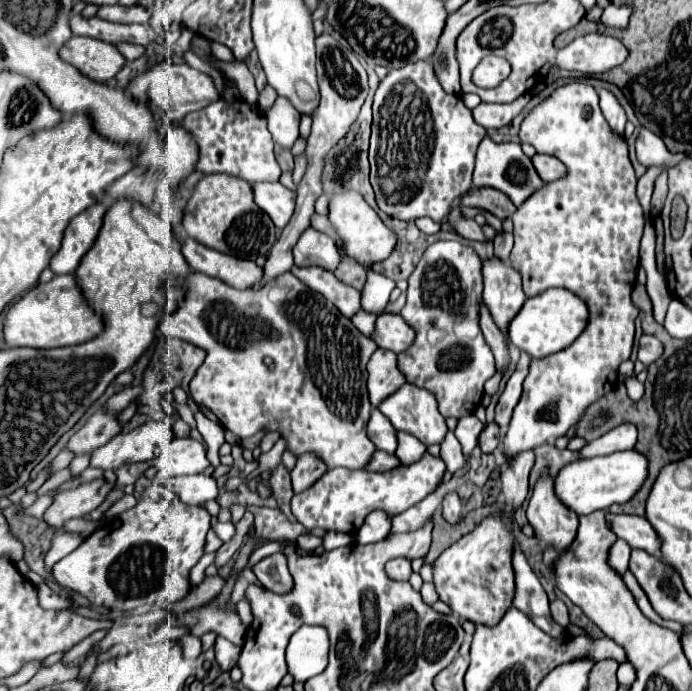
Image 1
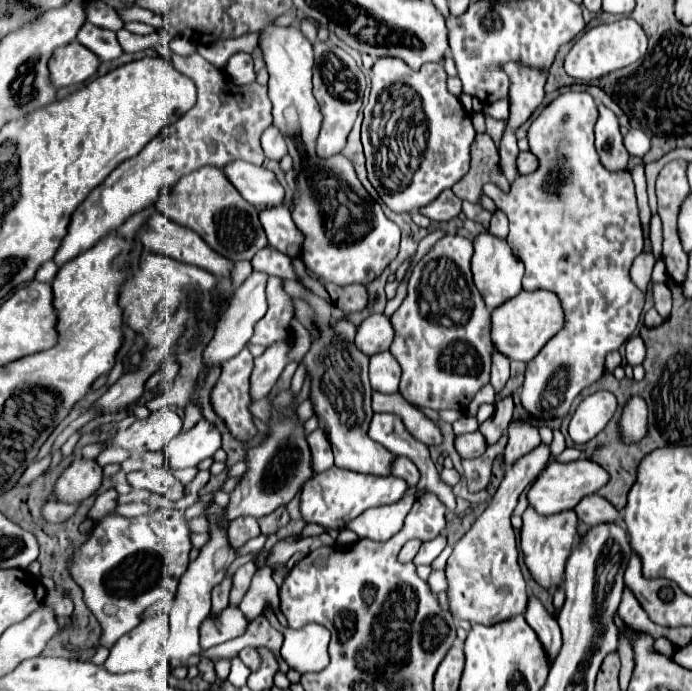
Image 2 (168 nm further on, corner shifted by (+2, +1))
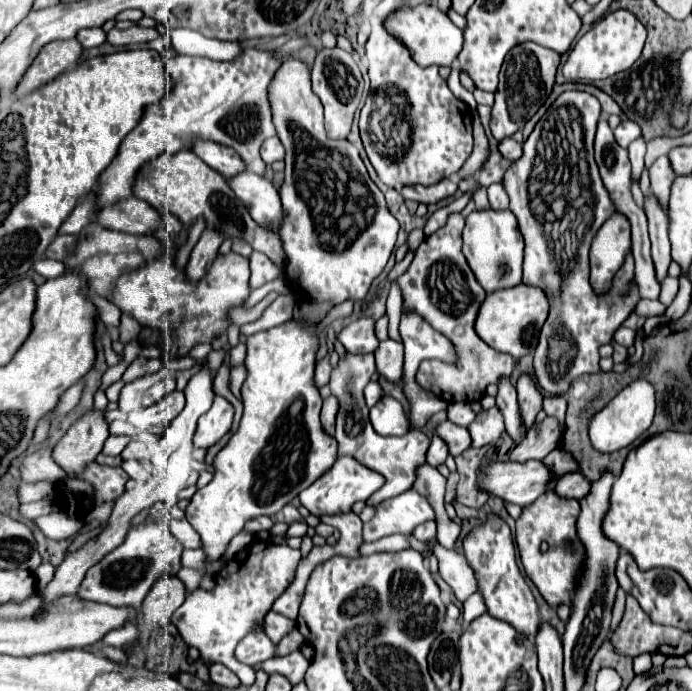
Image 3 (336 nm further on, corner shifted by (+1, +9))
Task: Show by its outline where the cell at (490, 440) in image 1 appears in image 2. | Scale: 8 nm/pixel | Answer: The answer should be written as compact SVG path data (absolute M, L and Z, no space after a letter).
M480 432L460 434L454 440L454 448L460 454L460 458L478 458L486 450L486 442L484 442L484 438L482 438Z

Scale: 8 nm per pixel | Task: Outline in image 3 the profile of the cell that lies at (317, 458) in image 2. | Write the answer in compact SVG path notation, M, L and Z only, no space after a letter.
M329 396L325 402L323 402L323 410L321 410L321 424L323 424L323 430L327 434L335 434L335 414L337 414L337 400L333 396Z

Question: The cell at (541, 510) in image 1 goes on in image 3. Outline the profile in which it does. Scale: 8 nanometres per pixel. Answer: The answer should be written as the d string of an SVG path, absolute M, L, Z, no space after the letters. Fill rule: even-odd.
M555 492L543 494L531 506L525 506L519 520L515 542L521 554L523 568L531 582L539 588L541 596L549 606L557 608L557 604L569 604L571 592L575 588L575 576L583 564L585 550L581 540L575 534L575 522L579 516L579 502L575 499L562 498ZM547 540L549 548L541 552L541 542Z

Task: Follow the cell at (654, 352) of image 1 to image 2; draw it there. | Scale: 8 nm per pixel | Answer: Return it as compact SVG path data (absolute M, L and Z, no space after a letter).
M632 336L626 342L626 360L628 360L628 364L632 364L632 366L642 364L644 356L646 356L646 346L644 346L642 338L640 336Z

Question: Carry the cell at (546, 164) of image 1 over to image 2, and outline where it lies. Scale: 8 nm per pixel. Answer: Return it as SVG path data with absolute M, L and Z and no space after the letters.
M530 152L518 154L518 160L516 160L518 174L530 174L530 170L534 170L534 166L538 166L538 160L534 158L534 154L530 154Z

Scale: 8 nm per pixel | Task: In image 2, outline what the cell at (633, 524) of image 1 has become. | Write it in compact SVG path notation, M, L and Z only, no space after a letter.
M588 494L586 498L582 498L574 506L574 512L588 526L594 526L598 522L620 522L620 516L618 512L614 512L614 506L610 506L610 502L606 502L598 494Z

